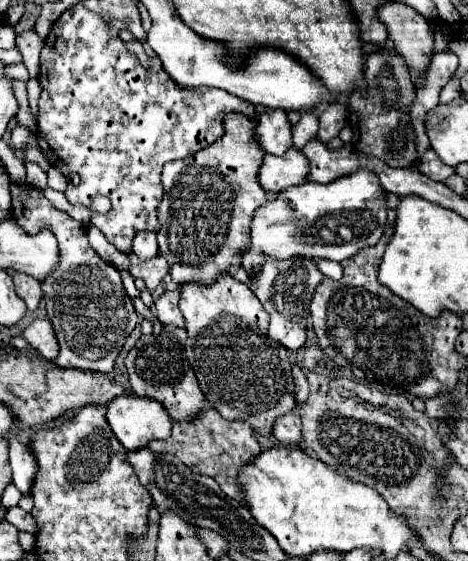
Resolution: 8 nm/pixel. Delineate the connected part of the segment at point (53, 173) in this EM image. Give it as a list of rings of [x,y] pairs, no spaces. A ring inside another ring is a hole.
[[[51,167],[49,169],[49,187],[51,189],[55,189],[55,191],[65,191],[65,187],[67,187],[67,179],[63,177],[63,173],[59,173],[59,169],[55,169],[55,167]]]

